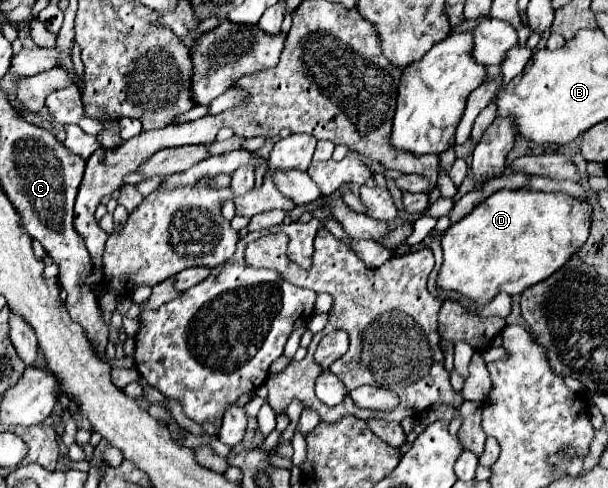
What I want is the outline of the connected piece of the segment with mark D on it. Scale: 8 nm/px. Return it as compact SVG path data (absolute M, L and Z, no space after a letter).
M501 189L489 199L479 203L467 217L451 225L441 239L443 265L437 275L437 285L443 289L455 289L477 305L487 303L499 291L509 295L523 293L527 287L551 277L559 271L571 255L587 241L591 227L591 207L585 199L575 199L567 193L545 193L533 189Z

